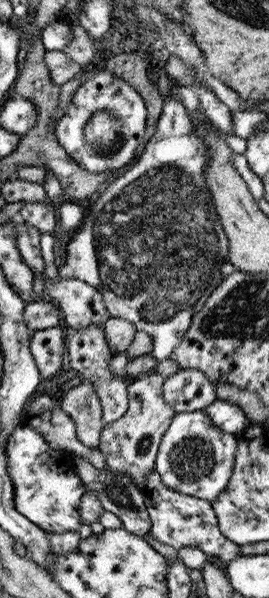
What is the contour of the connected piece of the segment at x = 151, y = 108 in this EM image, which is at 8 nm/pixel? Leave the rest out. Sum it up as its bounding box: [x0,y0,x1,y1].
[104,52,164,166]

